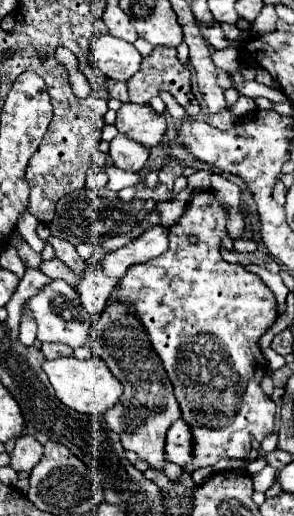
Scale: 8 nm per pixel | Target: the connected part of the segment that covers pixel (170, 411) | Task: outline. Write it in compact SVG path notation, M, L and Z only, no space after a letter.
M110 298L108 306L104 308L104 314L100 314L100 318L92 326L88 344L124 386L120 402L116 402L116 406L112 406L108 414L104 414L108 426L122 438L122 446L126 450L136 452L152 468L162 470L162 466L166 464L164 460L166 432L172 426L172 422L180 418L180 408L174 398L168 374L158 354L152 350L152 344L148 342L144 326L140 326L140 320L126 302Z

